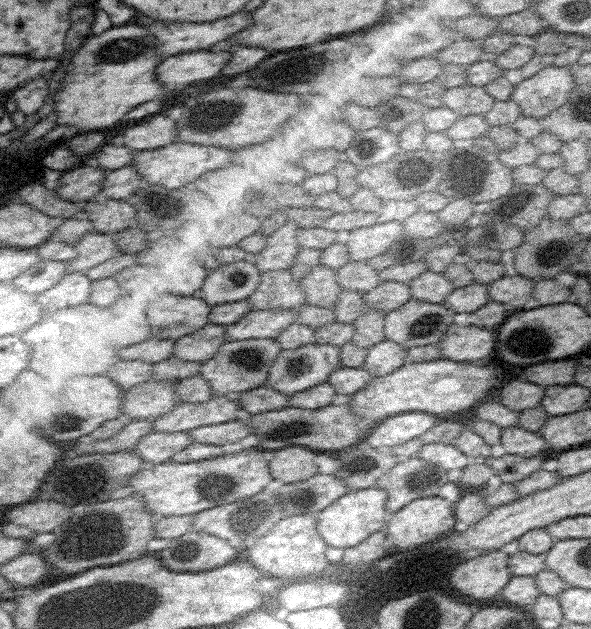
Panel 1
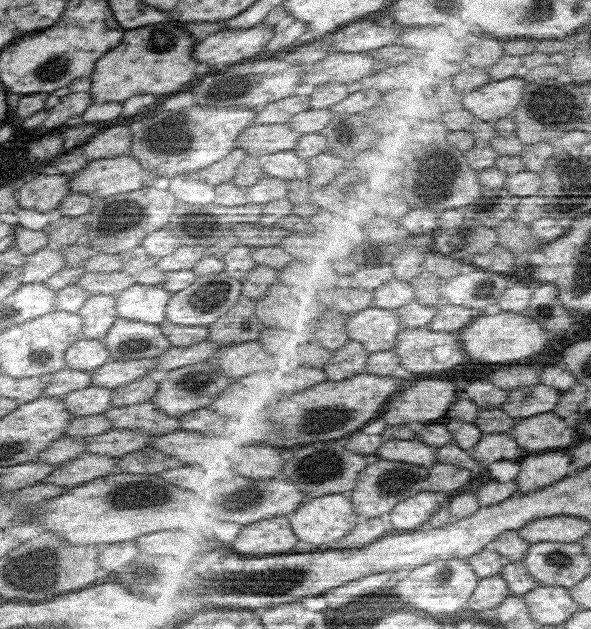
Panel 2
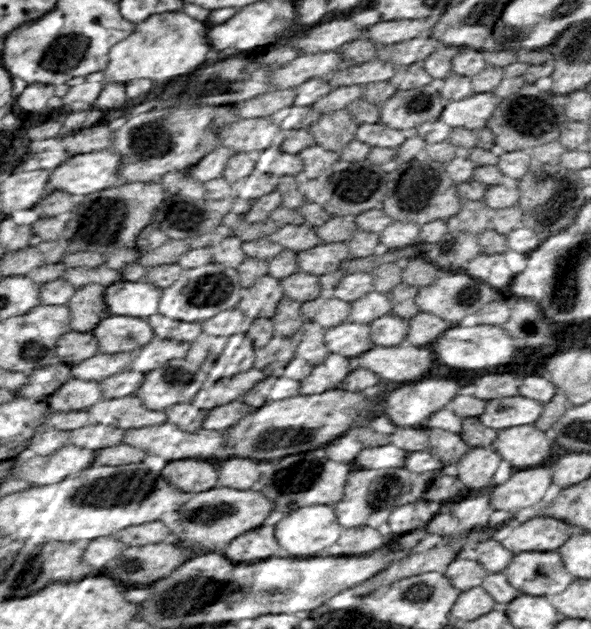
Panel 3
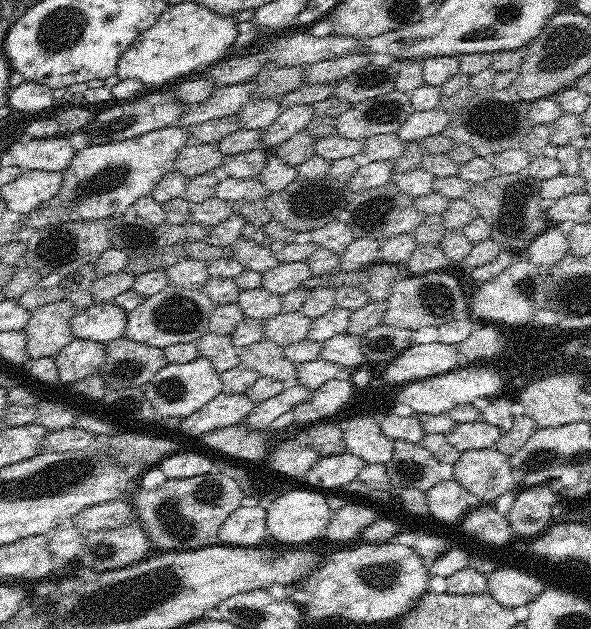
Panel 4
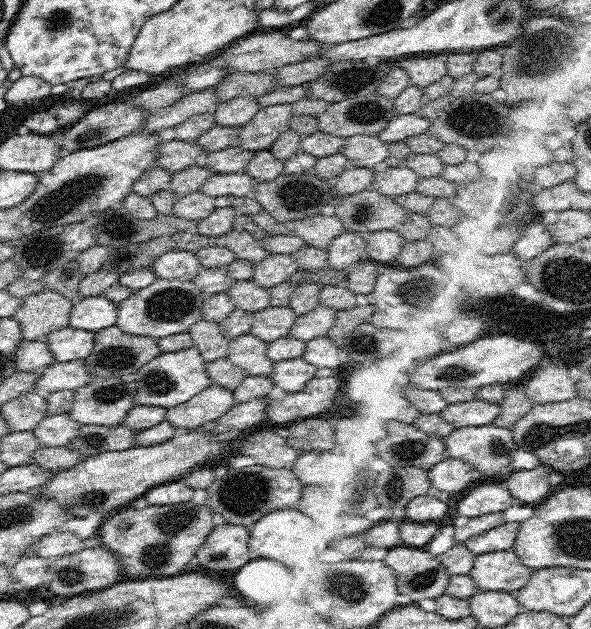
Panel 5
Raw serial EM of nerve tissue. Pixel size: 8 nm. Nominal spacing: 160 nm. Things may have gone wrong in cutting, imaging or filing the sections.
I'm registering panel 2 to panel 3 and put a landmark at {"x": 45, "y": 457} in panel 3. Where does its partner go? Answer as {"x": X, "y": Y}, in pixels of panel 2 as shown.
{"x": 40, "y": 466}

